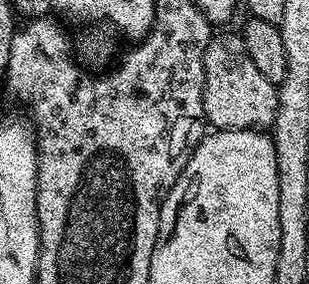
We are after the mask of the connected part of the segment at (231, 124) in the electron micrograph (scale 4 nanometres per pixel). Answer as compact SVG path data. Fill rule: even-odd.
M214 36L203 59L203 111L205 120L214 130L268 130L277 114L277 86L259 72L240 36Z

